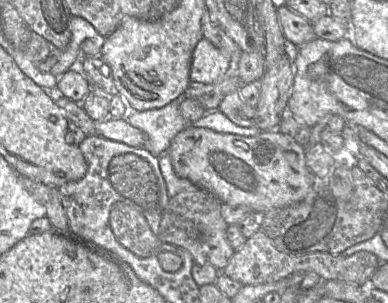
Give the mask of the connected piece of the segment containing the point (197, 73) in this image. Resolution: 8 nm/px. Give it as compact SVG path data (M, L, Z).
M202 37L191 60L190 80L203 84L217 83L225 78L230 67L230 56Z

